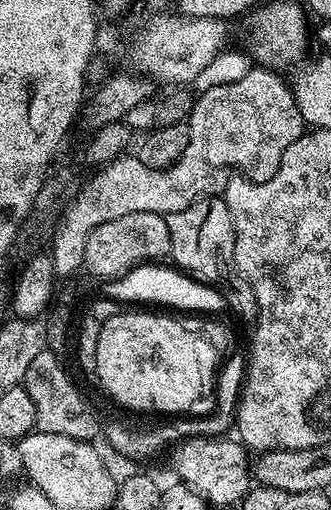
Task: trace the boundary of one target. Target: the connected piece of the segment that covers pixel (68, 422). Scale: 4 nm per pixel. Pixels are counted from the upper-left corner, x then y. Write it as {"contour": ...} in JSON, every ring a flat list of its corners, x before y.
{"contour":[[47,348,32,360,26,373,24,383,28,396,32,396,32,404,36,404,36,427,43,434,56,436,72,436,81,442,90,442,99,437,100,421,94,415,92,407,86,403,86,398,74,387,72,379,66,375,62,362,53,349]]}

